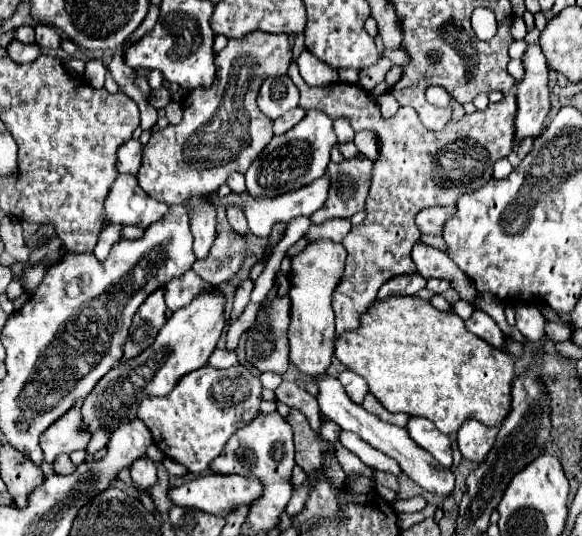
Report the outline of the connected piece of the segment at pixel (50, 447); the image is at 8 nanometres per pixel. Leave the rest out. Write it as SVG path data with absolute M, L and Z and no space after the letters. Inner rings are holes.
M77 403L71 411L67 411L61 419L57 419L43 435L41 449L45 463L53 463L53 459L61 453L71 453L75 449L85 449L91 435L81 431L81 403Z

